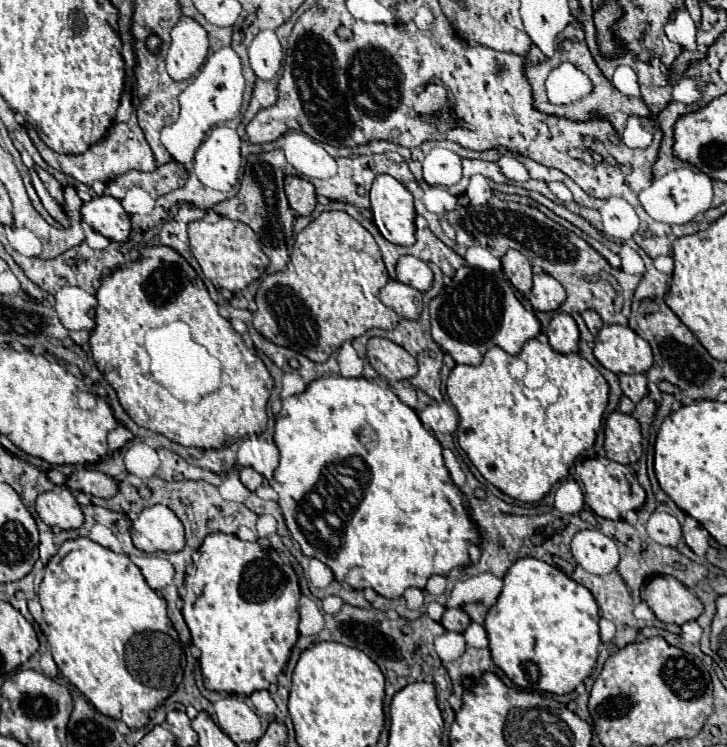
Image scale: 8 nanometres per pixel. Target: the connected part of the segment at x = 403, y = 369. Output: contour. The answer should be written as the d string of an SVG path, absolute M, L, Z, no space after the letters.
M372 337L368 341L366 359L374 367L374 371L388 381L410 379L418 373L416 357L384 337Z

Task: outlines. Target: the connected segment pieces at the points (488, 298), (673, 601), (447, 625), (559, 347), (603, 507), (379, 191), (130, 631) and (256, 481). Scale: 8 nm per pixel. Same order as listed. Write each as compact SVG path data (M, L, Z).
M468 265L460 267L452 283L430 301L430 319L434 343L464 365L478 365L484 353L496 345L510 355L518 355L528 339L540 335L538 317L524 309L508 281Z
M670 575L652 577L640 591L642 601L654 611L658 621L686 623L696 619L704 607L694 591L688 591L678 579Z
M446 609L442 615L442 627L448 631L462 633L470 625L470 617L464 613L464 609Z
M556 313L546 331L550 345L558 353L574 353L578 351L578 325L568 313Z
M588 458L582 463L580 479L582 479L582 485L584 485L584 501L586 501L586 505L596 515L600 515L604 519L612 519L612 521L624 519L624 515L628 511L632 511L632 509L638 511L644 505L646 491L636 481L630 467L626 467L626 465L620 465L620 463L610 461L607 458Z
M378 175L370 189L372 215L380 233L396 245L412 245L414 239L414 197L390 175Z
M88 537L70 539L44 567L38 599L48 625L42 630L47 633L48 649L60 673L78 687L102 715L124 721L130 729L146 727L148 713L174 693L176 683L180 685L186 663L178 633L166 615L166 601L144 583L140 569L130 557L114 553Z
M242 467L240 471L240 481L244 483L246 489L250 491L256 491L260 485L264 485L264 477L256 471L252 471L252 467Z

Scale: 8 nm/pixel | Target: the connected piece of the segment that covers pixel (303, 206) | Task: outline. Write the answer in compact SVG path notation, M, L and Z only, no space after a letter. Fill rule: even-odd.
M298 175L286 177L284 185L286 185L286 197L290 201L290 207L300 215L310 215L316 207L314 185L308 179L302 179Z

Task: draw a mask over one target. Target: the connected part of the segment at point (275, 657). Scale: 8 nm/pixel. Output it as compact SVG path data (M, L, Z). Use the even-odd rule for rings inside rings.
M212 533L204 539L196 573L184 579L182 615L192 633L192 643L200 649L200 667L206 689L250 695L276 683L278 673L290 657L290 649L298 639L298 601L300 587L294 569L280 559L274 549L266 549L256 541L242 541L236 535Z

